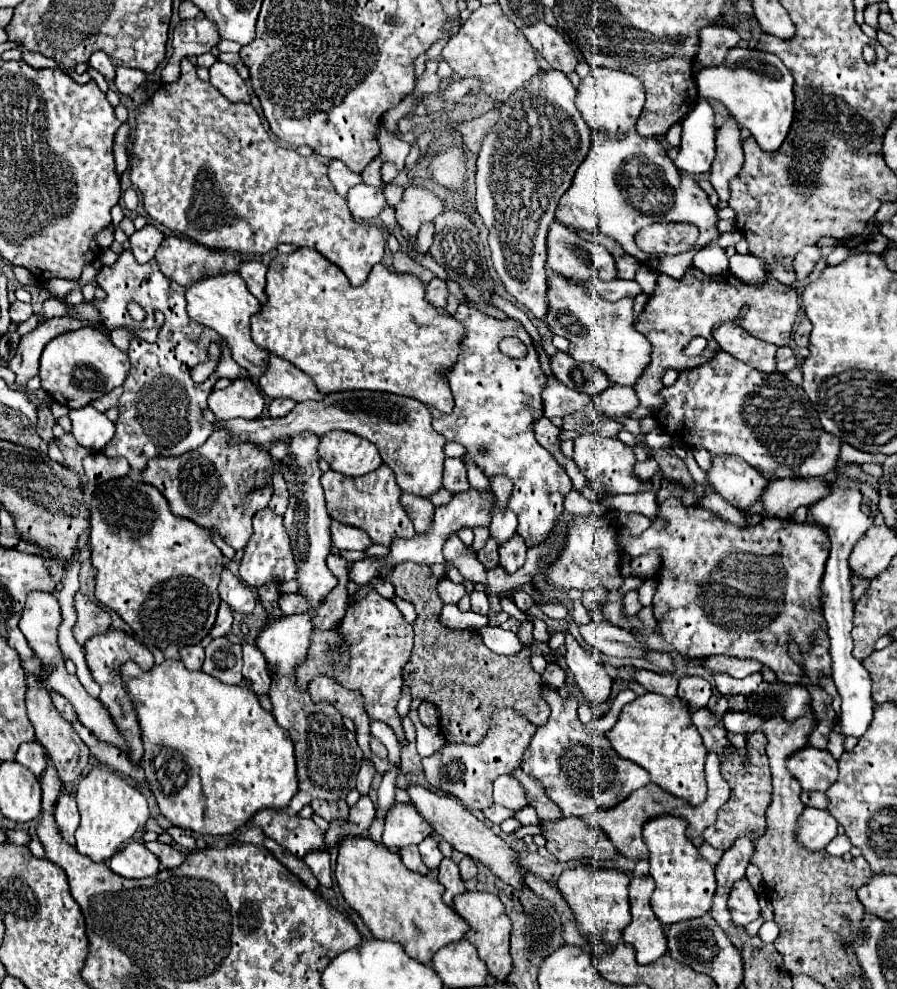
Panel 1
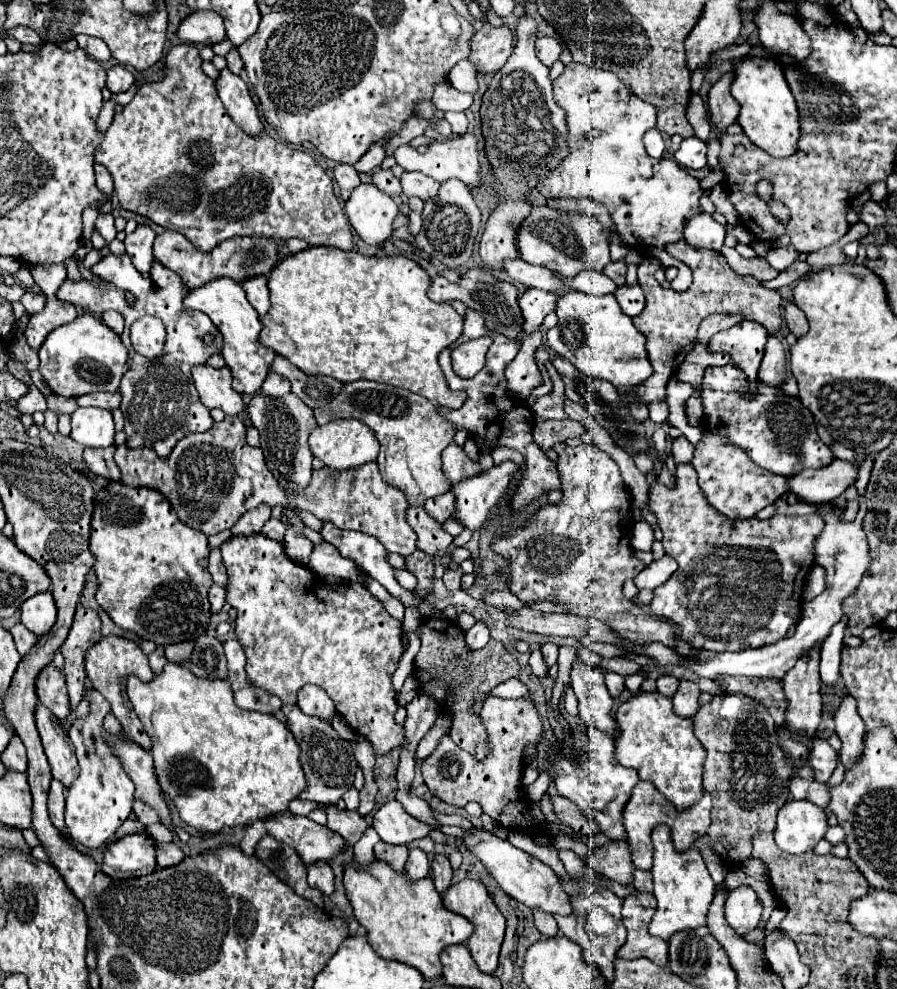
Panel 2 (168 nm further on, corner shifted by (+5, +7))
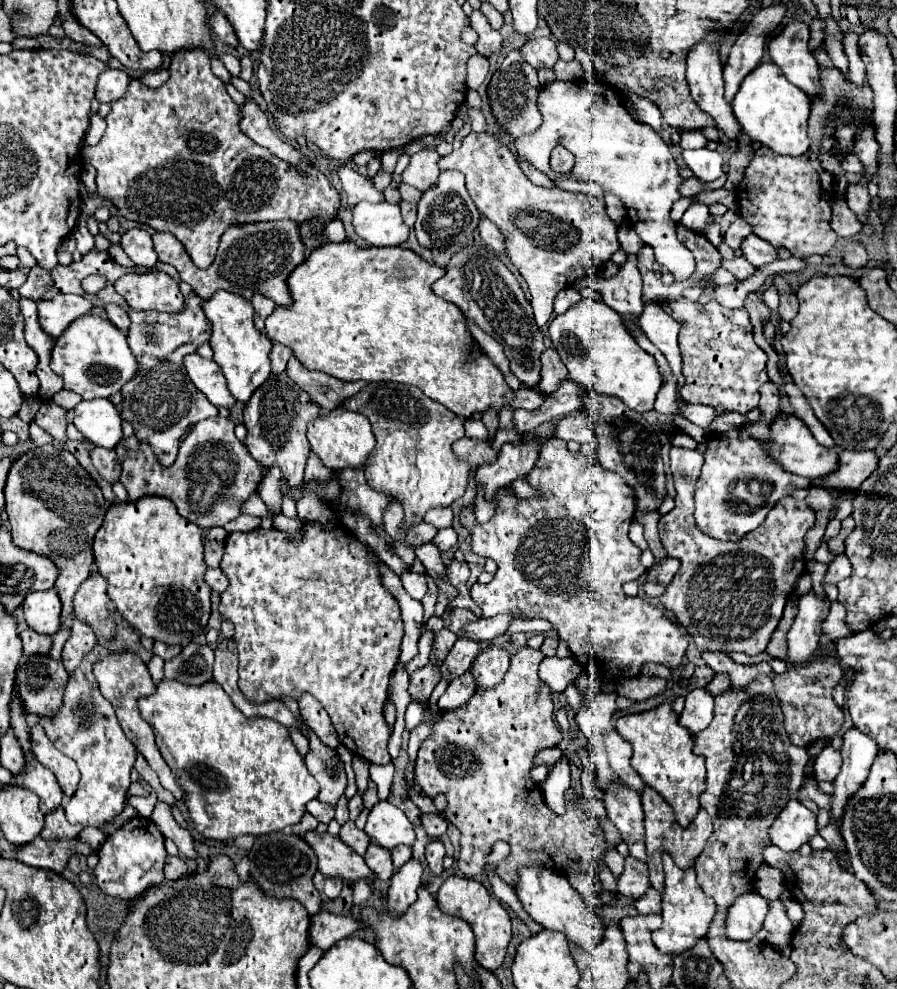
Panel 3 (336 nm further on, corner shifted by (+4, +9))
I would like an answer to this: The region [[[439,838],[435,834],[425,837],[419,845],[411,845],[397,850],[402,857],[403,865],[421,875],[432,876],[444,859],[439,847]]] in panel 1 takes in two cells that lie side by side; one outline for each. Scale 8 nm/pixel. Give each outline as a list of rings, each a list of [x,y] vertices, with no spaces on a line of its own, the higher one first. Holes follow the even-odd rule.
[[[432,834],[429,837],[425,837],[424,841],[417,845],[422,860],[425,861],[425,865],[433,871],[438,870],[440,863],[444,859],[444,855],[442,855],[438,844],[439,840],[435,834]]]
[[[411,845],[403,847],[402,849],[397,850],[397,853],[402,857],[403,865],[407,865],[407,868],[411,871],[416,871],[421,873],[421,875],[434,875],[435,871],[430,870],[428,866],[425,865],[425,861],[422,860],[418,846]]]

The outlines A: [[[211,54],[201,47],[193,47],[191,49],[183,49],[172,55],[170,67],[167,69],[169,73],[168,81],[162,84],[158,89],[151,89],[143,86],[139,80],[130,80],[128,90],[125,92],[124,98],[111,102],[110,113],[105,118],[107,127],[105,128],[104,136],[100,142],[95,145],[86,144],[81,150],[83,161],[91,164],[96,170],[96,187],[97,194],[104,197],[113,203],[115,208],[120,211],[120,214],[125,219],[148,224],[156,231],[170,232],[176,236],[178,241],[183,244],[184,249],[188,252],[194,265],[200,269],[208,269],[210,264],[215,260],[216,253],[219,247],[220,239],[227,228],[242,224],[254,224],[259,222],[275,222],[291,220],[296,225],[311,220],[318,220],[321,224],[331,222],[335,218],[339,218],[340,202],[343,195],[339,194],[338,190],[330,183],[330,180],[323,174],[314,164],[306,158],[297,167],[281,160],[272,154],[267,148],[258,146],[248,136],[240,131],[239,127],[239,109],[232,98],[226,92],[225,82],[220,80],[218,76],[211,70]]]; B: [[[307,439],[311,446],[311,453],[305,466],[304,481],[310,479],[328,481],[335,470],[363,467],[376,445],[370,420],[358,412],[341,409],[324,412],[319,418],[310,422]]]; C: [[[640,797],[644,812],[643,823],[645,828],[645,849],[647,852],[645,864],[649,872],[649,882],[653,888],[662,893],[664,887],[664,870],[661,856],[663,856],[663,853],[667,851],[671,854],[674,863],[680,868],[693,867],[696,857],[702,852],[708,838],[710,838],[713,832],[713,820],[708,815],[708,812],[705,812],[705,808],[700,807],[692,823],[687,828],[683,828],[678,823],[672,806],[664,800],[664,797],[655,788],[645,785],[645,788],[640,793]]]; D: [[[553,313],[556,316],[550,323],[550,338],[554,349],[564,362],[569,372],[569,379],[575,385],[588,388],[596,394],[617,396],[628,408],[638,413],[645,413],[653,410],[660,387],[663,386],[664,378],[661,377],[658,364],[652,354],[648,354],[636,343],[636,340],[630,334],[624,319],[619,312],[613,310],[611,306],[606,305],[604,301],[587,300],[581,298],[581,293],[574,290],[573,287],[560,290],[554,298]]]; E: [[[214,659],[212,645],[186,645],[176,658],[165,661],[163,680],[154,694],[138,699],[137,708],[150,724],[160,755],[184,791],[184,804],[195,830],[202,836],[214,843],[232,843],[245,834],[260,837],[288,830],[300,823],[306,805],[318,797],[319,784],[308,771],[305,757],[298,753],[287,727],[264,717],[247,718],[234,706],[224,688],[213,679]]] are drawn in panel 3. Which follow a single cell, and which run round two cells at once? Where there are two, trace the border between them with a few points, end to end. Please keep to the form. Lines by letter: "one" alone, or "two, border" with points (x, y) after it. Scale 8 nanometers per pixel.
A: one
B: two, border (311, 453), (322, 462), (332, 471)
C: one
D: two, border (581, 299), (570, 305), (562, 313), (556, 315)
E: two, border (164, 678), (178, 679), (183, 683), (195, 685), (212, 680)

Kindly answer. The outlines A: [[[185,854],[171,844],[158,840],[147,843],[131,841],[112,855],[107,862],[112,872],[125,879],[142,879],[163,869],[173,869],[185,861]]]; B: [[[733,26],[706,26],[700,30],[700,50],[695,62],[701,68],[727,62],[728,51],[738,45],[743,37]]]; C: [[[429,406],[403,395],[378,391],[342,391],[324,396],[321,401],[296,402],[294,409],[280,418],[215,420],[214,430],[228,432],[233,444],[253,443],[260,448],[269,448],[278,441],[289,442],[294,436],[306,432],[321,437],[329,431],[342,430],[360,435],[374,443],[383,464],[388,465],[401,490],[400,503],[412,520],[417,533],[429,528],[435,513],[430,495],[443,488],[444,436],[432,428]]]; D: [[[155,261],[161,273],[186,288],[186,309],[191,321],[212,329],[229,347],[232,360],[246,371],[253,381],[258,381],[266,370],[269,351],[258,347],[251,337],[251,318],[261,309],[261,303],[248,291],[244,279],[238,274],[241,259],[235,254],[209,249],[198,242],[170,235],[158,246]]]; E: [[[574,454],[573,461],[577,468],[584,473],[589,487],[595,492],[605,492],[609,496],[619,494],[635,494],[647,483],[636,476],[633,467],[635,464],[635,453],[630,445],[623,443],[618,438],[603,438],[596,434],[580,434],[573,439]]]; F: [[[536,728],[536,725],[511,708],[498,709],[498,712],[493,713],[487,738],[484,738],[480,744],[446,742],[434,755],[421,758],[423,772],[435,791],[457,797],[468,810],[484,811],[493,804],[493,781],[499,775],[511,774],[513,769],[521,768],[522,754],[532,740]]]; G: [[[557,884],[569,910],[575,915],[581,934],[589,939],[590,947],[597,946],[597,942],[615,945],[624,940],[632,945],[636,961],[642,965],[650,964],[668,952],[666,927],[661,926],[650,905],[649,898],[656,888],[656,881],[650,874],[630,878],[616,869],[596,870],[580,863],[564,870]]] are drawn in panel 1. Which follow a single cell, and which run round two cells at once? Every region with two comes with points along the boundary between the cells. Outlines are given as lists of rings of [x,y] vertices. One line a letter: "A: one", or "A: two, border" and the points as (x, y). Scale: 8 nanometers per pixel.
A: two, border (144, 842), (143, 844), (156, 857), (161, 867)
B: one
C: two, border (401, 491), (406, 490), (428, 498)
D: two, border (236, 272), (227, 270), (209, 273), (193, 281), (186, 288)
E: one
F: one
G: two, border (630, 878), (628, 880), (630, 917), (628, 924), (621, 931), (621, 939)

